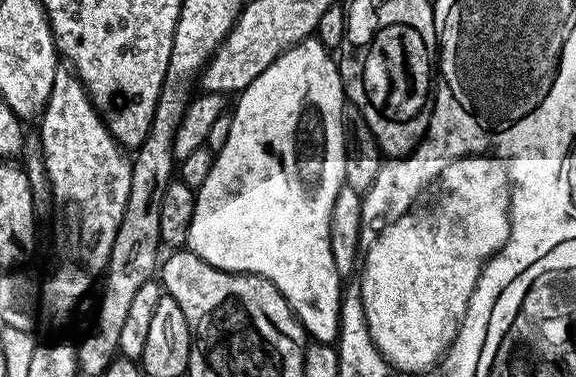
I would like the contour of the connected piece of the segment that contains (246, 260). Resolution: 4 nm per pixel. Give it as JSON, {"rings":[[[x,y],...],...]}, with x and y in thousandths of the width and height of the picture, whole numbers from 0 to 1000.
{"rings":[[[543,95],[531,103],[530,111],[521,111],[510,127],[503,127],[490,149],[483,149],[483,159],[476,159],[476,170],[469,170],[469,180],[462,180],[462,191],[455,191],[455,202],[448,202],[448,212],[434,220],[425,239],[417,241],[410,271],[410,302],[401,305],[403,326],[399,329],[399,361],[392,361],[392,382],[384,398],[373,401],[368,443],[365,446],[365,467],[358,467],[358,488],[351,488],[347,501],[340,507],[340,549],[337,552],[337,573],[330,584],[330,615],[326,618],[326,637],[323,645],[325,660],[332,663],[335,674],[342,674],[351,690],[358,690],[358,700],[365,700],[380,716],[401,716],[406,727],[446,727],[450,737],[458,737],[465,748],[476,753],[476,764],[483,764],[483,775],[503,806],[503,817],[514,830],[516,849],[528,862],[528,883],[536,899],[552,907],[582,910],[590,891],[590,796],[594,788],[594,740],[587,711],[580,711],[580,668],[573,668],[573,589],[576,584],[576,565],[580,562],[580,541],[587,531],[587,509],[597,488],[597,459],[601,456],[601,403],[597,401],[597,321],[594,318],[594,286],[601,268],[597,244],[597,225],[590,210],[590,178],[585,156],[573,146],[571,125],[561,122],[556,103]]]}

